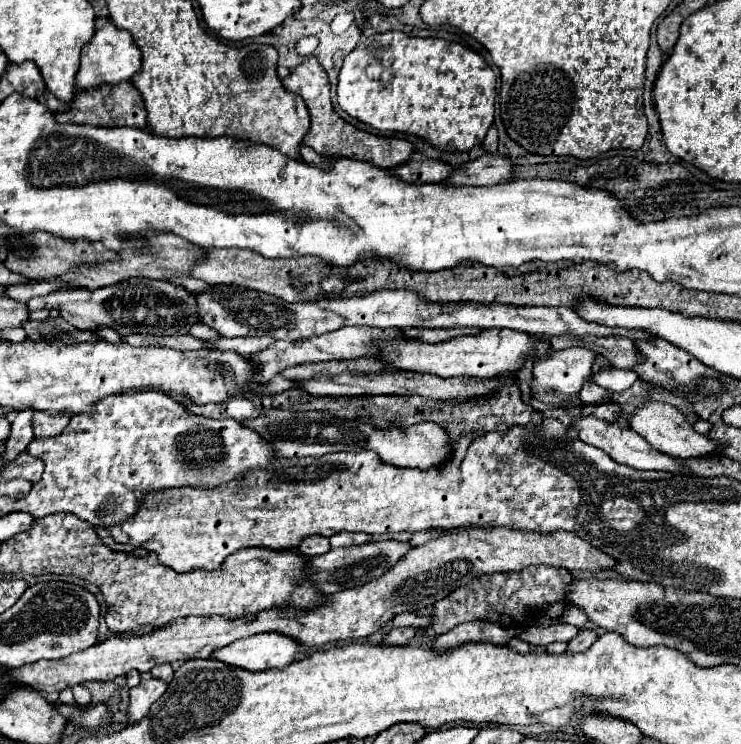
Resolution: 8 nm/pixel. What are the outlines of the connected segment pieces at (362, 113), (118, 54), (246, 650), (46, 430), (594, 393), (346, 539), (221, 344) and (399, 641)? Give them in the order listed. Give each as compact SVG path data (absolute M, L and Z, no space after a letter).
M383 32L383 34L373 34L373 36L363 36L357 44L357 48L345 58L343 68L339 72L339 84L337 84L337 104L343 112L347 112L349 116L357 118L359 122L365 122L377 130L385 130L385 132L407 132L407 134L415 134L421 136L423 140L431 142L433 148L439 148L443 152L467 152L473 146L481 144L487 130L493 124L493 112L495 112L495 74L493 70L487 66L487 62L483 60L483 56L479 56L477 52L455 44L455 42L447 42L447 40L439 40L439 38L411 38L403 32Z
M105 22L101 28L97 28L93 40L89 40L83 46L81 52L81 64L79 64L79 72L75 74L75 84L77 88L95 88L103 82L107 84L117 84L121 80L131 80L141 68L141 52L135 46L133 38L125 32L115 28L111 22Z
M267 632L235 640L233 644L215 650L213 656L235 668L269 670L291 664L297 646L299 644L295 640L287 640L287 636L283 634Z
M35 412L33 416L33 432L35 438L51 438L63 432L63 428L69 424L69 414L59 414L59 416L51 416L47 412Z
M589 376L589 378L587 378L587 382L583 384L583 390L581 390L581 400L583 400L585 404L591 404L591 402L601 400L603 396L605 396L605 390L593 382L593 376Z
M341 532L341 534L331 536L329 540L331 540L331 548L341 548L341 546L351 546L351 544L367 544L367 542L373 540L373 536L369 536L369 534L349 534L349 532L345 534L345 532Z
M217 338L217 340L207 340L207 346L219 350L233 350L241 356L251 356L253 352L263 350L273 342L275 338Z
M407 626L407 628L395 628L391 630L391 634L387 634L387 638L383 640L383 644L393 644L393 646L403 646L409 644L409 640L419 632L419 628Z

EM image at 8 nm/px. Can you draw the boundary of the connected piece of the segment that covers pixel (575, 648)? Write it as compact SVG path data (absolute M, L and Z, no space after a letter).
M581 630L571 642L569 642L569 652L583 652L583 650L587 650L595 640L597 640L599 636L597 636L597 632L593 632L593 630Z

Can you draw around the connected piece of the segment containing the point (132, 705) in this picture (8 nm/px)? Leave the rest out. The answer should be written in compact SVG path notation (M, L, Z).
M157 678L145 680L139 686L131 688L129 690L129 708L127 708L129 724L139 722L141 718L145 718L151 704L163 696L165 688L167 688L167 684L163 680L157 680Z

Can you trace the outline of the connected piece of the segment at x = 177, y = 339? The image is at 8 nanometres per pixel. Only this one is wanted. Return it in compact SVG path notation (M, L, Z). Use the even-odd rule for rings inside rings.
M159 336L157 338L161 342L161 346L169 346L169 348L179 348L179 350L199 350L199 348L207 348L203 340L197 340L193 336Z

